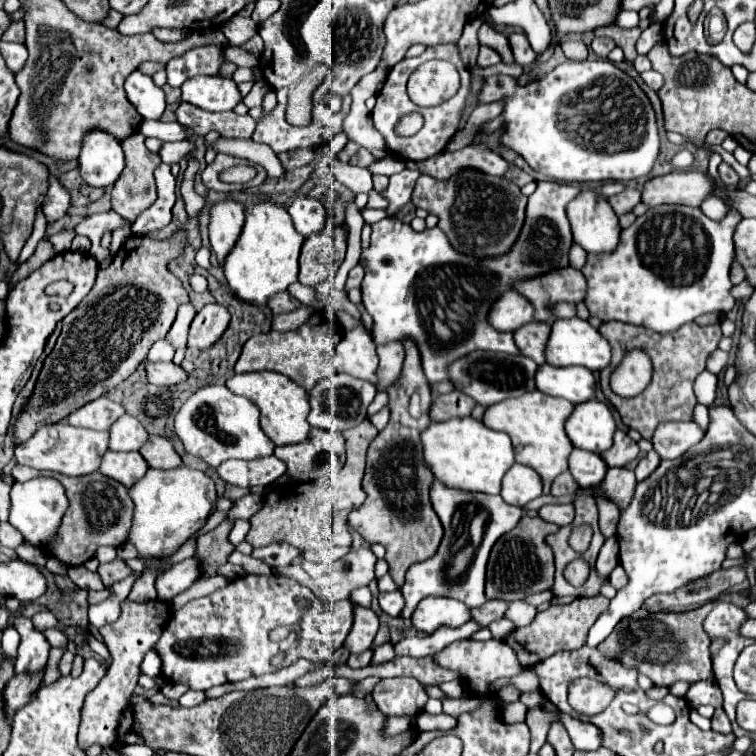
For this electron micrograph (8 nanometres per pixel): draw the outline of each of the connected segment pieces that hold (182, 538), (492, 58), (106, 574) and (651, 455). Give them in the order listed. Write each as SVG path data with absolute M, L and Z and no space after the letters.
M178 466L174 470L150 468L138 480L138 484L128 488L128 496L134 502L134 518L128 542L136 546L138 556L168 558L206 524L212 510L210 502L216 500L216 488L204 472L188 466Z
M480 46L480 54L478 54L478 66L480 68L488 68L488 66L494 66L500 62L500 54L494 52L492 48L486 48L486 46Z
M116 558L116 560L108 562L108 564L100 564L100 566L98 566L98 574L100 574L104 586L112 586L114 582L126 578L130 572L132 572L132 570L130 570L120 558Z
M650 450L644 458L640 458L640 462L638 462L638 466L636 466L636 478L642 480L642 478L650 476L650 472L654 472L658 464L660 464L658 452L656 452L656 450Z

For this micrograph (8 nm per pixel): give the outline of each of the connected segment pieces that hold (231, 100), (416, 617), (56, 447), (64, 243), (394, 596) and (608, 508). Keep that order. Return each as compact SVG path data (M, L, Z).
M194 76L182 84L182 100L208 112L226 112L232 110L242 96L230 78Z
M426 598L418 604L418 608L412 614L412 626L418 632L432 634L440 626L450 626L458 628L470 620L470 610L450 598Z
M62 420L62 422L38 428L32 438L16 446L14 456L16 456L16 462L22 466L30 466L38 470L52 470L66 476L86 476L98 470L100 460L106 450L108 450L108 432L74 428Z
M62 230L62 232L54 234L54 236L50 236L50 242L54 244L56 252L60 254L60 252L66 252L66 250L70 250L70 244L72 244L74 236L76 236L76 232L74 232L74 230Z
M396 590L396 592L388 592L388 594L380 594L380 608L388 614L388 616L398 616L400 614L400 610L402 610L402 606L404 606L404 600L402 600L402 594L400 594L400 590Z
M598 498L596 504L598 504L598 510L600 510L600 532L604 534L604 538L610 538L610 536L616 534L620 510L614 502L604 500L604 498Z

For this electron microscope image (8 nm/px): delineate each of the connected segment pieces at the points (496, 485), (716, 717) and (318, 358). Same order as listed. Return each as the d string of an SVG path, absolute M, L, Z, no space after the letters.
M472 416L450 418L446 422L432 422L422 434L420 442L424 448L424 464L444 486L500 494L500 482L510 464L514 464L514 450L508 434L486 428Z
M717 708L712 717L712 730L720 734L728 734L732 728L728 726L728 717L723 708Z
M318 310L310 316L306 324L302 324L298 330L292 332L266 332L252 336L244 348L242 354L234 366L234 370L240 372L254 372L254 370L272 370L288 376L298 386L312 390L314 384L322 378L328 378L336 374L332 366L332 356L336 346L342 340L342 326L336 320L336 316L330 310Z

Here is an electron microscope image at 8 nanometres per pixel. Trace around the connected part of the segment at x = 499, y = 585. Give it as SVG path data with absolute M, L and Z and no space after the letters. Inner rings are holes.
M524 516L518 526L498 538L490 552L486 568L486 598L488 600L522 600L534 592L550 590L554 584L554 554L546 544L546 534L556 532L556 524L544 522L542 518Z

